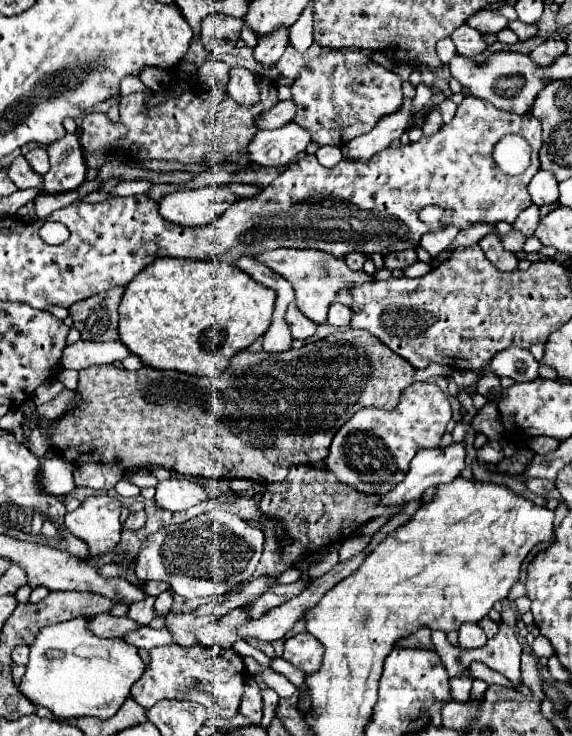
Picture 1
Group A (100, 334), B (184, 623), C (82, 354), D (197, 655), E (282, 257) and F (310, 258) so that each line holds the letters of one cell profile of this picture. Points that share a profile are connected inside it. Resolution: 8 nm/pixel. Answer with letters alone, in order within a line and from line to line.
A
B
C
D
E F

